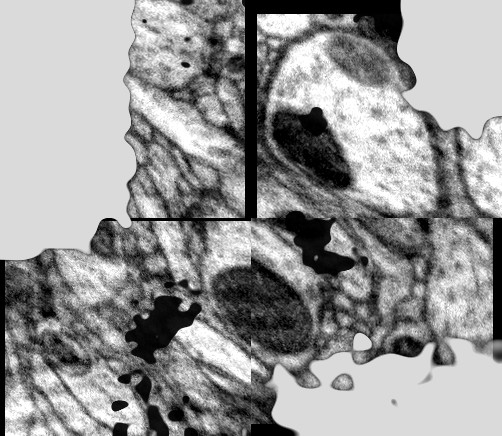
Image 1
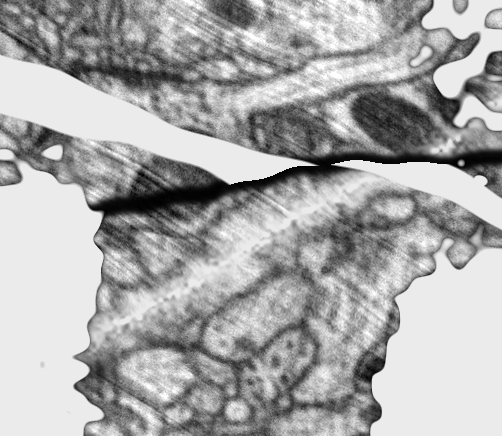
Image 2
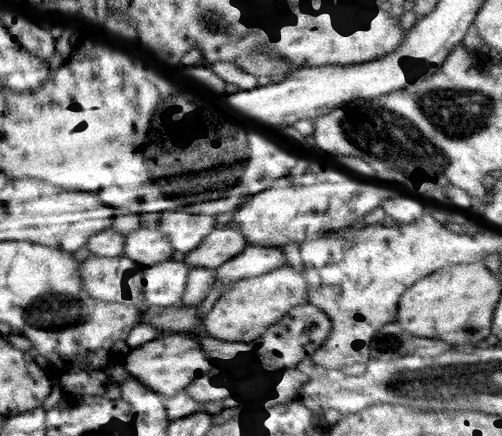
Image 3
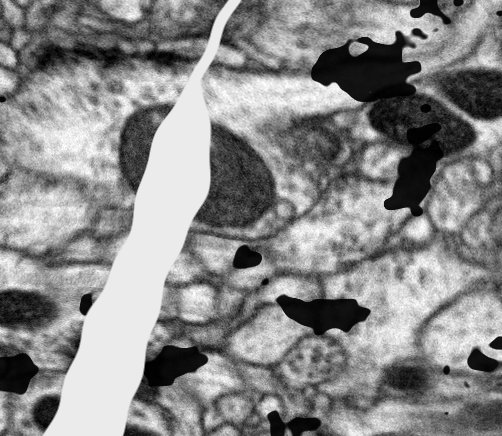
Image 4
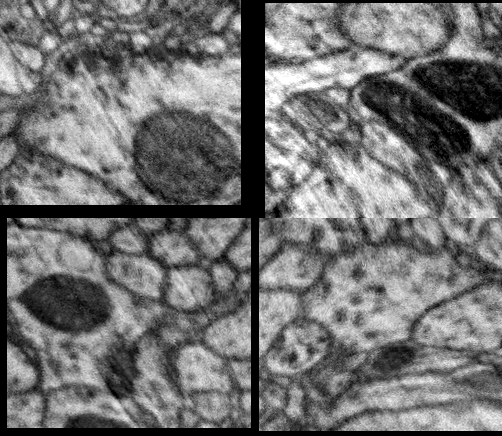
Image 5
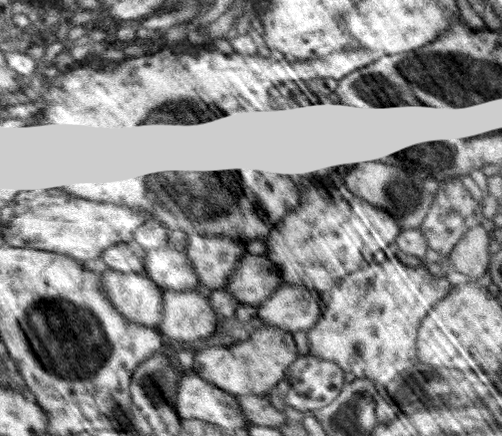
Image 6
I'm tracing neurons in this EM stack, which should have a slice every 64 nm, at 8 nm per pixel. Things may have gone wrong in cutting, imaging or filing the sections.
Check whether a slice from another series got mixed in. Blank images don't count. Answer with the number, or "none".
1

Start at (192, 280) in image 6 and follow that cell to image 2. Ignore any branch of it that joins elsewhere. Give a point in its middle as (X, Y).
(118, 265)

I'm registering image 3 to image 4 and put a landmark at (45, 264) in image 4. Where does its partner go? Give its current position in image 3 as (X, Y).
(84, 257)

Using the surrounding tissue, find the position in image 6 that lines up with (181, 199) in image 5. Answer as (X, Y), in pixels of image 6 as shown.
(189, 217)

